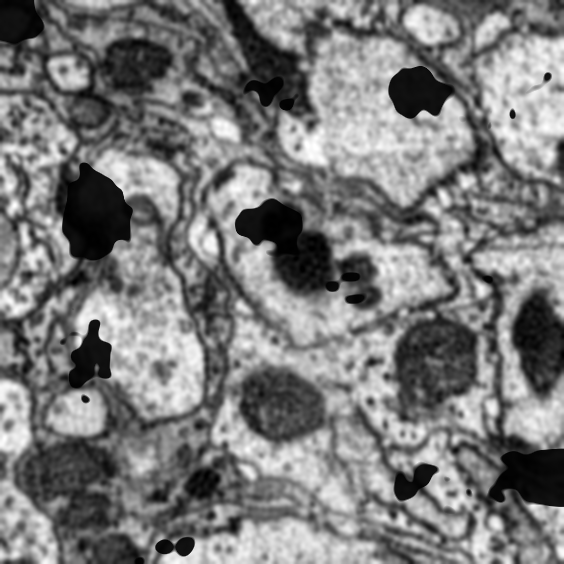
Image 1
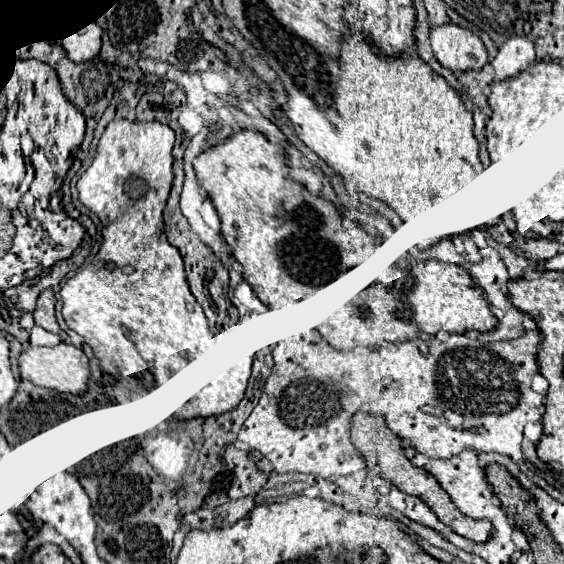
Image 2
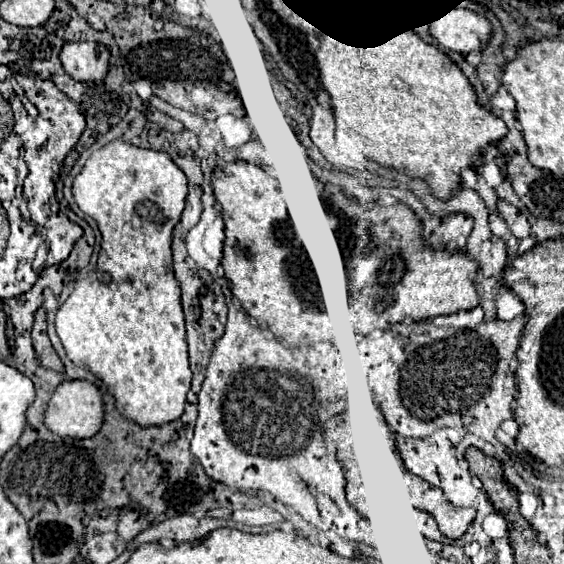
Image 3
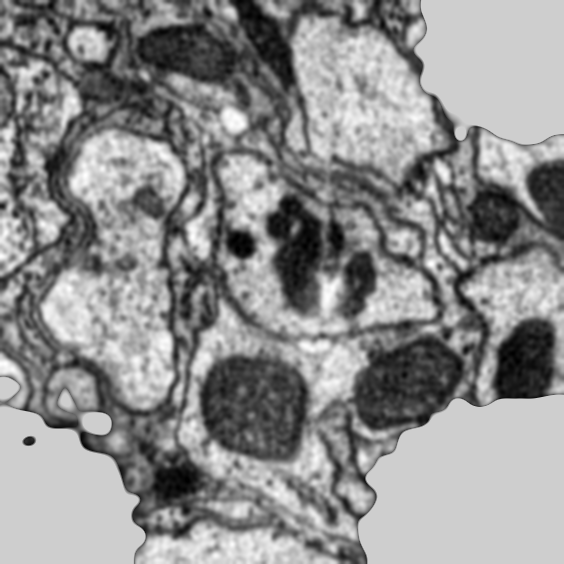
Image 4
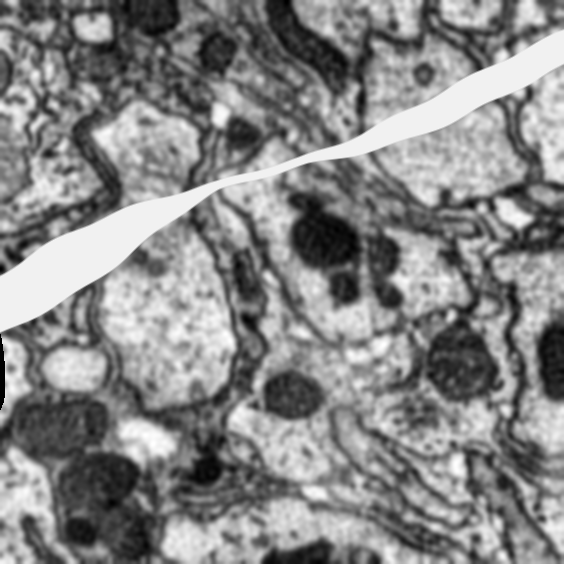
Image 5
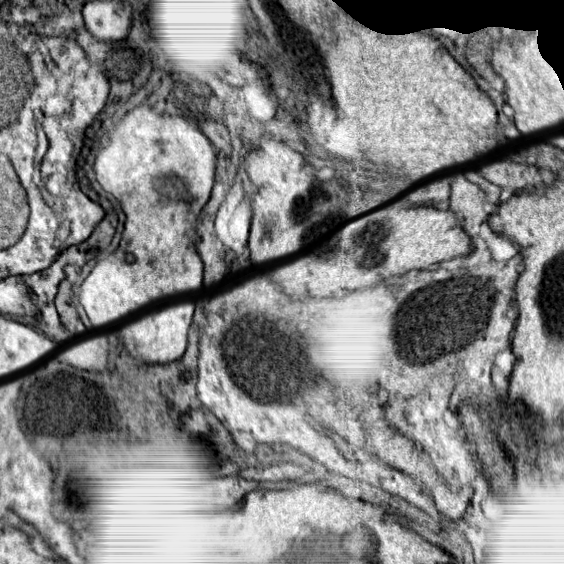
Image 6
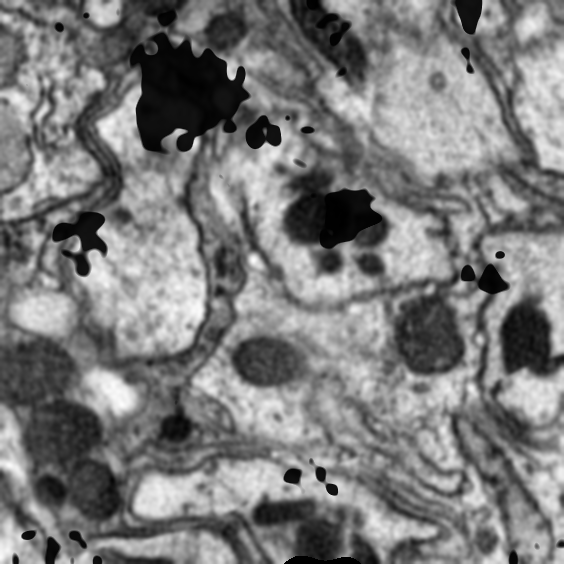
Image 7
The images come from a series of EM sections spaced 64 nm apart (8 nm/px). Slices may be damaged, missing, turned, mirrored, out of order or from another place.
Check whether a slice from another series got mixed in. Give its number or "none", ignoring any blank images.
none

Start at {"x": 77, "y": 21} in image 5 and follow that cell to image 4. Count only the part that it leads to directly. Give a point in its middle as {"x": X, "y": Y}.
{"x": 89, "y": 44}

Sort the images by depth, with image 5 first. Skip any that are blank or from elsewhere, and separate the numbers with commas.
5, 7, 2, 1, 6, 3, 4

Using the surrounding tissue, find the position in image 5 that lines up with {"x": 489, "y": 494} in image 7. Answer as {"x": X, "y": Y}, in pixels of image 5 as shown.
{"x": 496, "y": 525}

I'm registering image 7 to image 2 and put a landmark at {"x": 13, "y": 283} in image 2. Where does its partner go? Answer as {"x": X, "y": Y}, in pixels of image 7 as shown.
{"x": 25, "y": 216}

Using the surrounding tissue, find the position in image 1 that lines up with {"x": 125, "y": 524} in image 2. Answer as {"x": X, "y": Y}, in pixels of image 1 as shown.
{"x": 87, "y": 536}

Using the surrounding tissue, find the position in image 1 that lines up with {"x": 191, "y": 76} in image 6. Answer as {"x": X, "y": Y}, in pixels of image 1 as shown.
{"x": 161, "y": 116}

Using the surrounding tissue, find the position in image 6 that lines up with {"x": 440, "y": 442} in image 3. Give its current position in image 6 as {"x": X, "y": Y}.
{"x": 432, "y": 389}

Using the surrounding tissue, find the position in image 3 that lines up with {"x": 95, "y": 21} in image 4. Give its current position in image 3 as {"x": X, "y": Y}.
{"x": 91, "y": 35}

